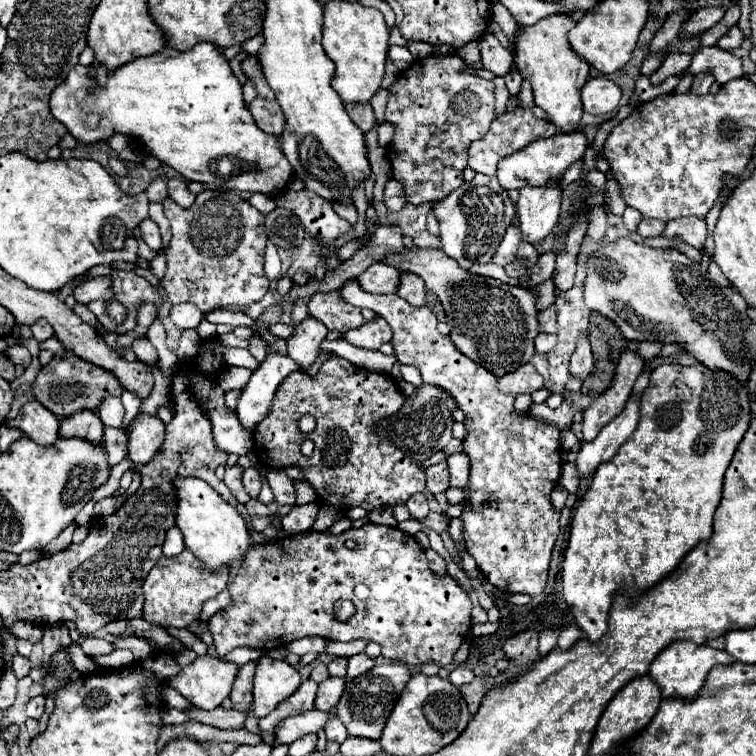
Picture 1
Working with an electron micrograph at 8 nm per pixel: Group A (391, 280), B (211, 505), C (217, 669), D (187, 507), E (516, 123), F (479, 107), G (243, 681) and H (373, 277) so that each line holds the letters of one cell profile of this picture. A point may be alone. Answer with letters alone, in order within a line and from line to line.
A H
B D
C
E
F
G

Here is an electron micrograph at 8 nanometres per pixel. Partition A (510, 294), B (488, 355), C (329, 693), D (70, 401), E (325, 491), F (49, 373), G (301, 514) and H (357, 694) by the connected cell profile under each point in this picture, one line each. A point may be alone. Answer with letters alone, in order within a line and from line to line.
A B
C
D F
E
G
H

